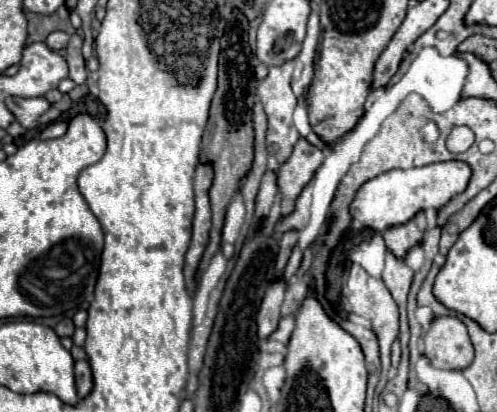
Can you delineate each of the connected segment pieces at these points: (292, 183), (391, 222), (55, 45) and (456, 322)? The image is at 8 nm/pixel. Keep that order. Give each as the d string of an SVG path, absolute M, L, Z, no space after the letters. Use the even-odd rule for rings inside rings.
M303 137L297 141L291 157L277 171L277 185L281 191L281 217L287 217L295 209L295 197L313 179L313 173L323 163L321 149L309 145Z
M443 161L443 163L431 163L425 167L413 167L413 169L393 169L387 173L381 173L367 181L355 195L351 203L351 215L355 221L363 223L365 227L387 231L395 225L403 225L411 221L419 211L427 209L441 209L445 207L455 195L463 193L471 179L471 167L465 161Z
M55 31L55 33L51 33L49 37L47 37L47 47L49 49L53 49L53 51L61 51L61 49L65 49L67 47L67 41L69 41L71 37L67 35L67 33L63 33L63 31Z
M437 317L423 343L431 365L439 369L465 369L475 355L467 327L459 317Z

